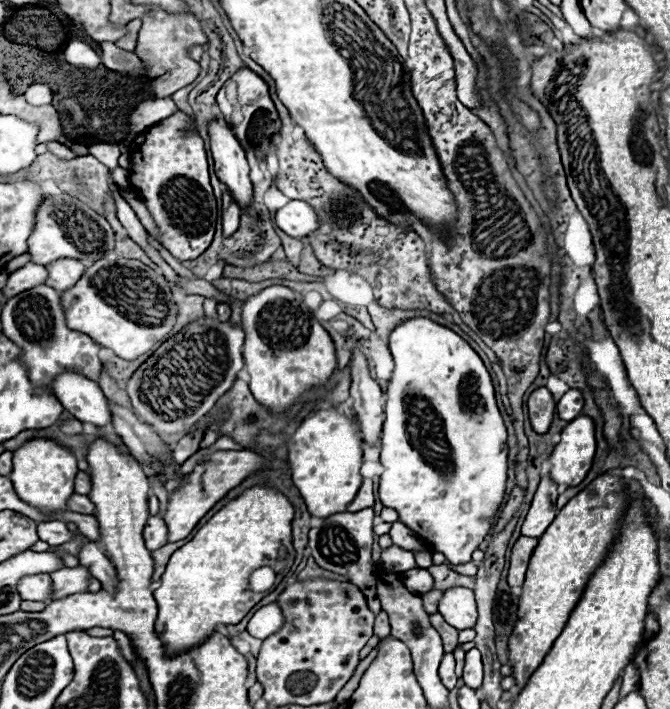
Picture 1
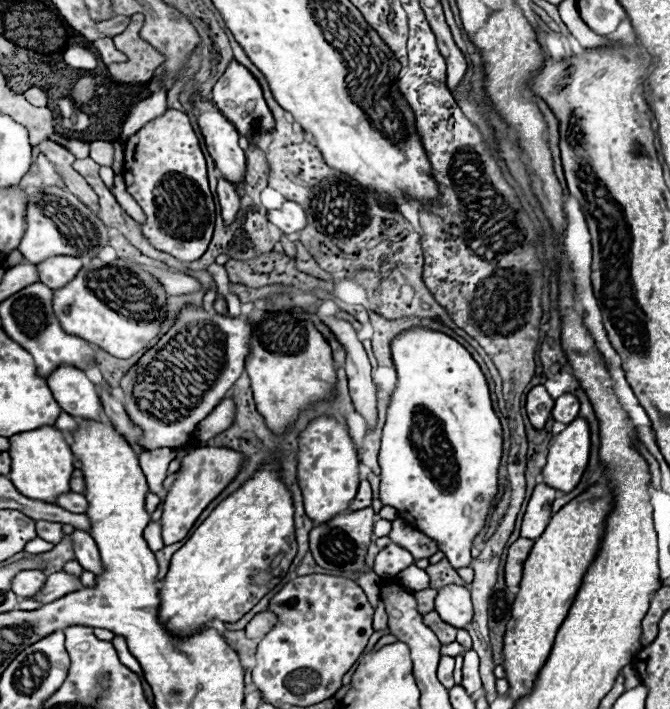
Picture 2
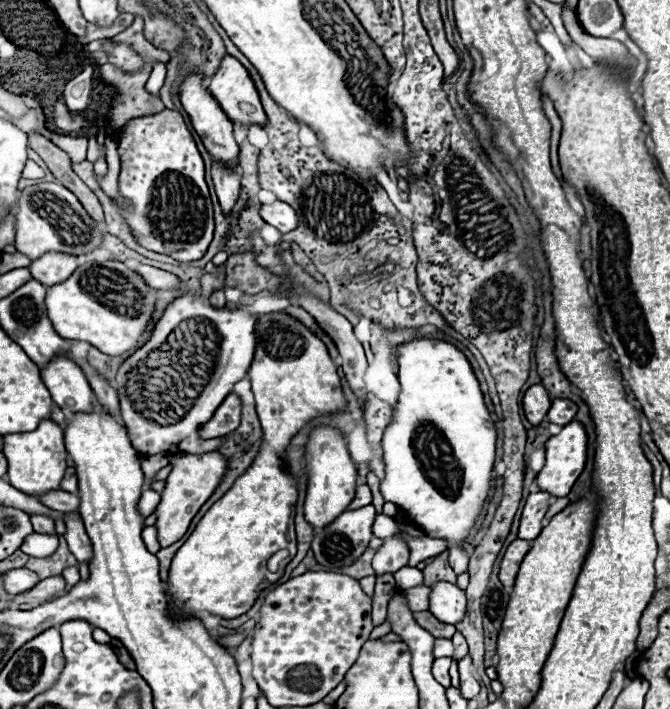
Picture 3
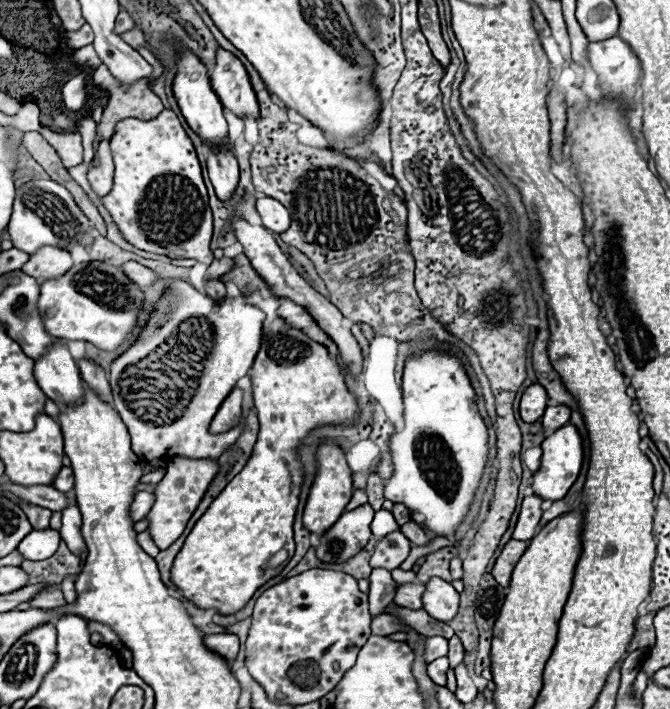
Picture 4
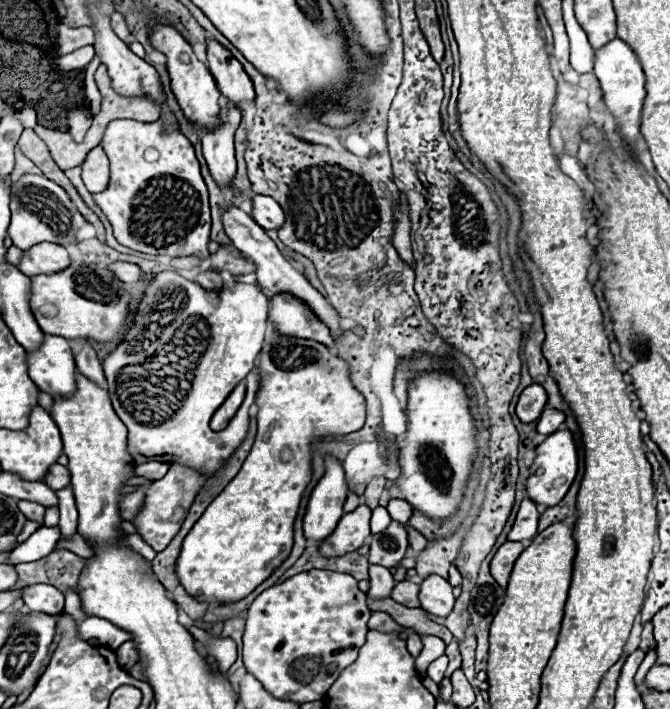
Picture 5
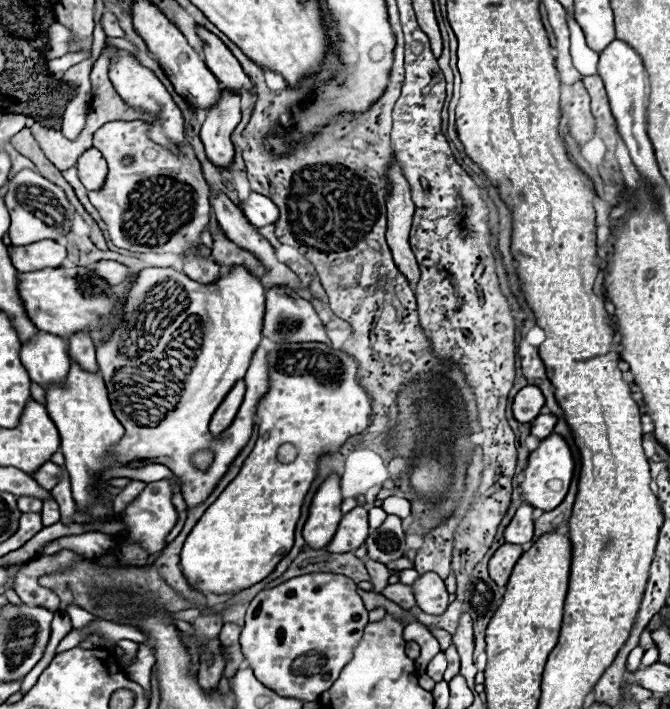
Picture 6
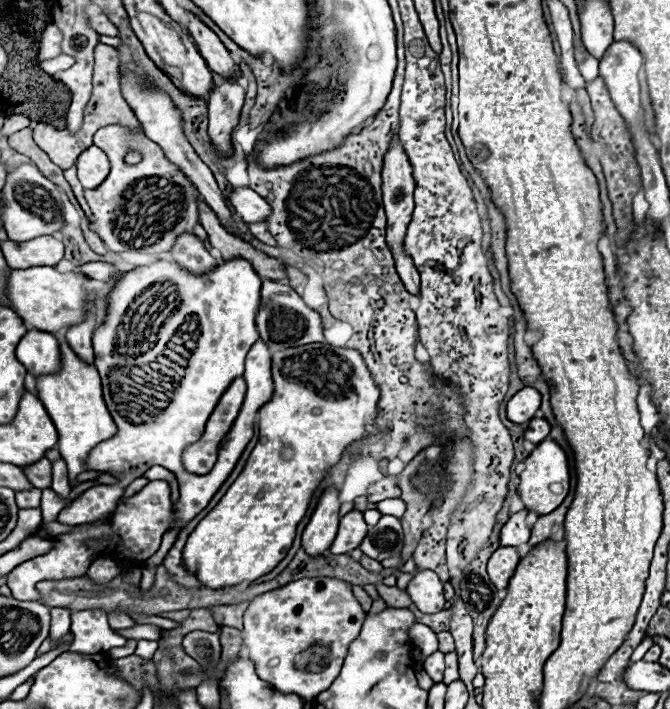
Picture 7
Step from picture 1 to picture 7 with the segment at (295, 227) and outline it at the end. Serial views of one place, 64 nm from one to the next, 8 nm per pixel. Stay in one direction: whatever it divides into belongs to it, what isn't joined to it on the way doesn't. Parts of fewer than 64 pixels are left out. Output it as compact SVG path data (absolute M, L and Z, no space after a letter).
M232 188L226 200L234 208L234 212L242 216L246 224L264 222L270 214L268 202L262 196L258 196L256 192L252 192L250 188Z

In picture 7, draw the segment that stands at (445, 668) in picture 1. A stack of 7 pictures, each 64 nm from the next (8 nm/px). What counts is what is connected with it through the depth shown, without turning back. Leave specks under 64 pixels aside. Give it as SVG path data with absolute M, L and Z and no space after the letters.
M434 652L424 660L424 670L428 672L428 676L434 682L442 682L442 674L444 674L444 654L442 652Z

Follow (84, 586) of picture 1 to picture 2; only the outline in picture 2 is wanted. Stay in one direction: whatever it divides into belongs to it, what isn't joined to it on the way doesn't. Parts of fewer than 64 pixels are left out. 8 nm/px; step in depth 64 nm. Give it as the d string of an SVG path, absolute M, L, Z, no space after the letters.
M54 572L54 574L50 574L46 578L44 586L40 588L38 594L32 596L32 600L42 602L42 604L48 604L48 602L58 600L60 596L64 596L68 592L74 592L76 588L82 588L80 578L74 578L74 576L66 574L66 572Z

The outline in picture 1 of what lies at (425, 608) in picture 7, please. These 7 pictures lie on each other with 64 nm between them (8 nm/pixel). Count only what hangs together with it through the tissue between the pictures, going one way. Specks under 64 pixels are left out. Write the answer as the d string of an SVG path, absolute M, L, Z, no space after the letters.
M462 586L448 588L448 592L444 592L438 602L438 612L444 616L444 620L450 626L454 626L458 630L472 628L478 618L474 592L468 588L462 588Z

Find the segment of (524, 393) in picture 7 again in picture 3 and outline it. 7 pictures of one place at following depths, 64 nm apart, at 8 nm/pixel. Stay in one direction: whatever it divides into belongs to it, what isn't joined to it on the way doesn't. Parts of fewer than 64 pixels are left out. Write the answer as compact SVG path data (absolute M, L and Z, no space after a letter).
M534 384L526 390L524 398L522 398L522 410L528 418L530 424L540 424L550 408L550 398L548 398L548 392L544 390L542 384Z

